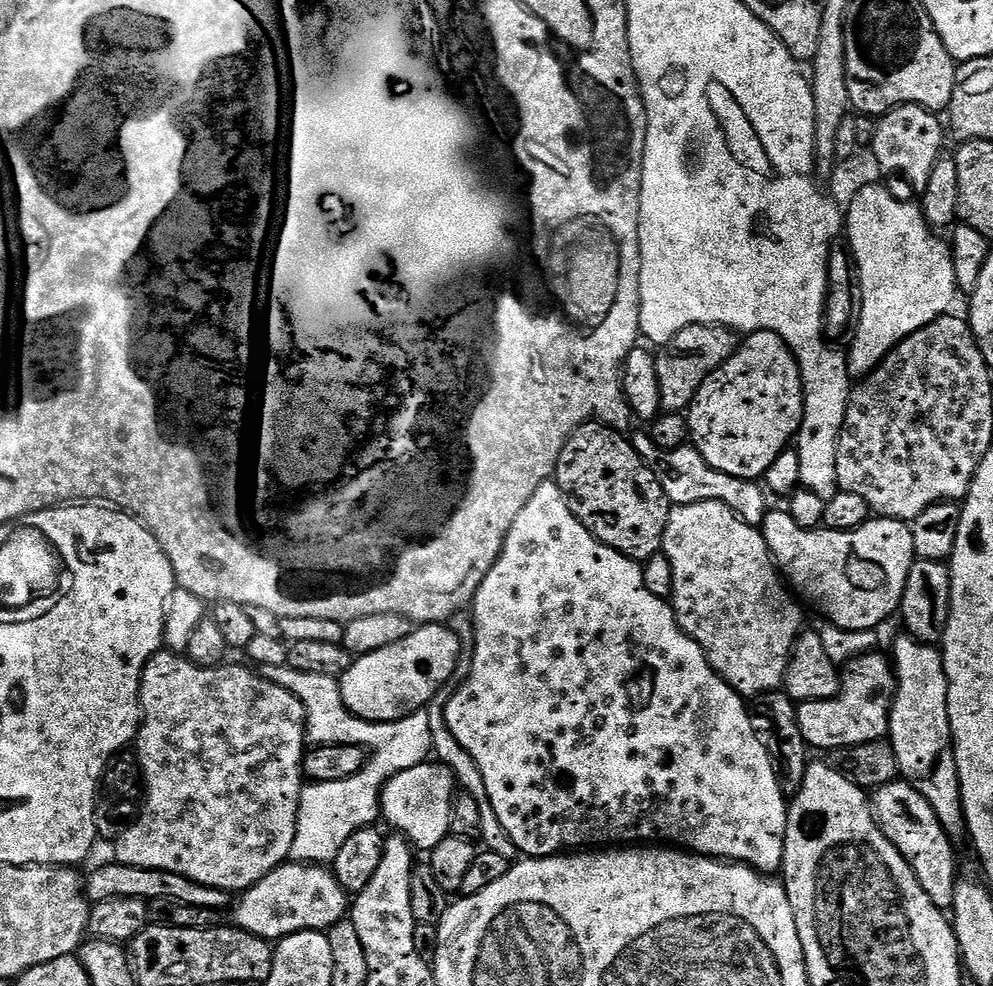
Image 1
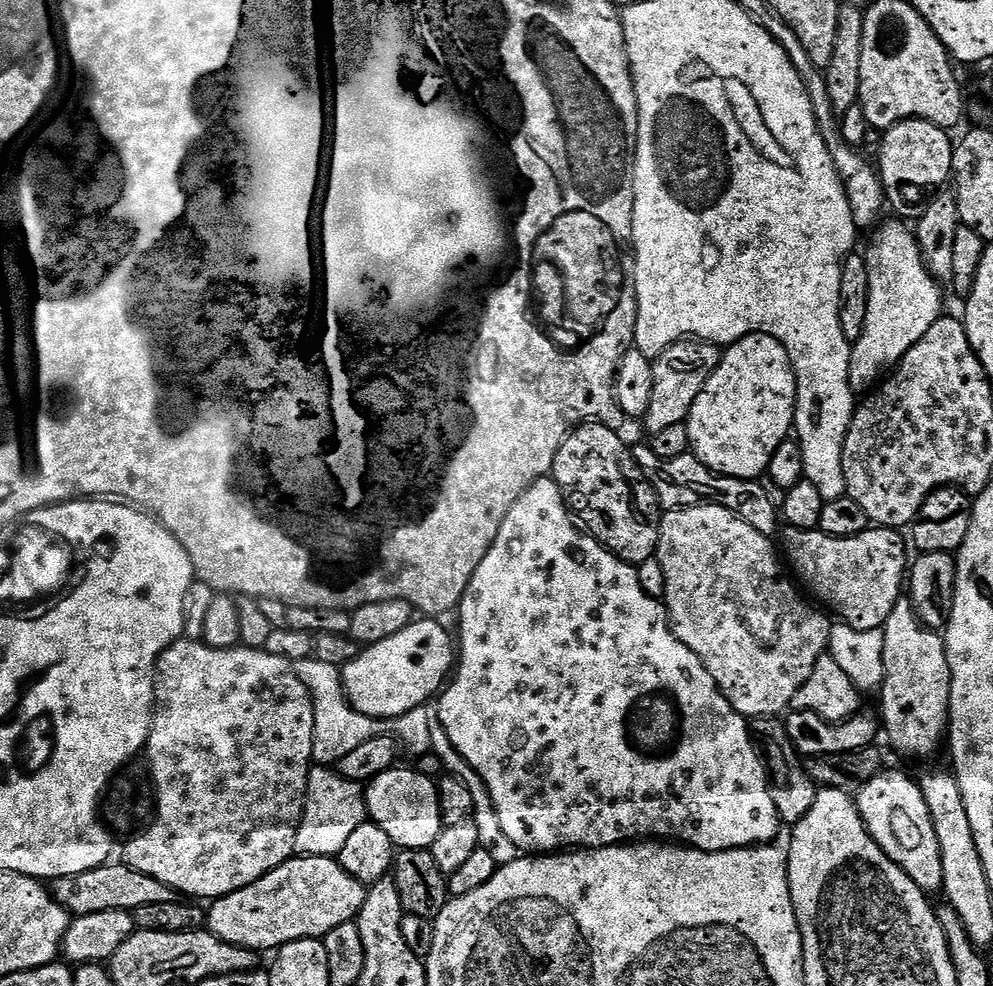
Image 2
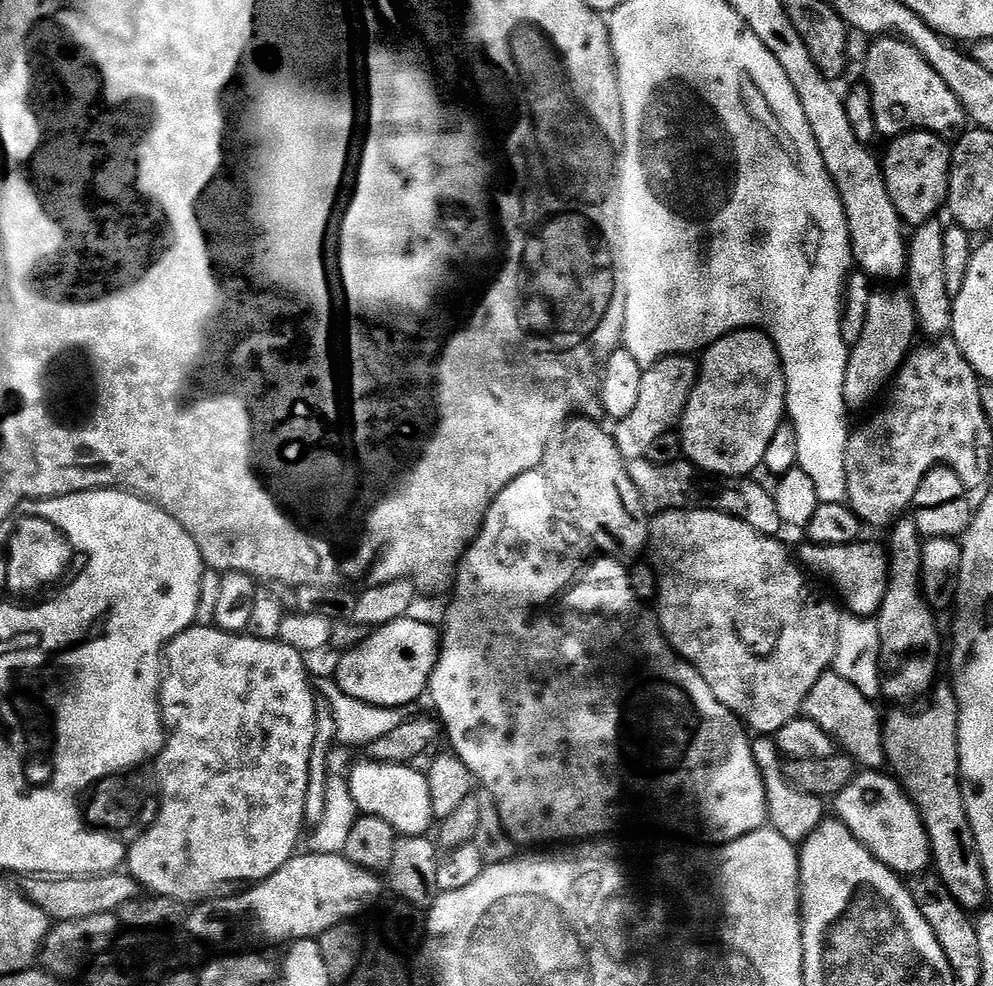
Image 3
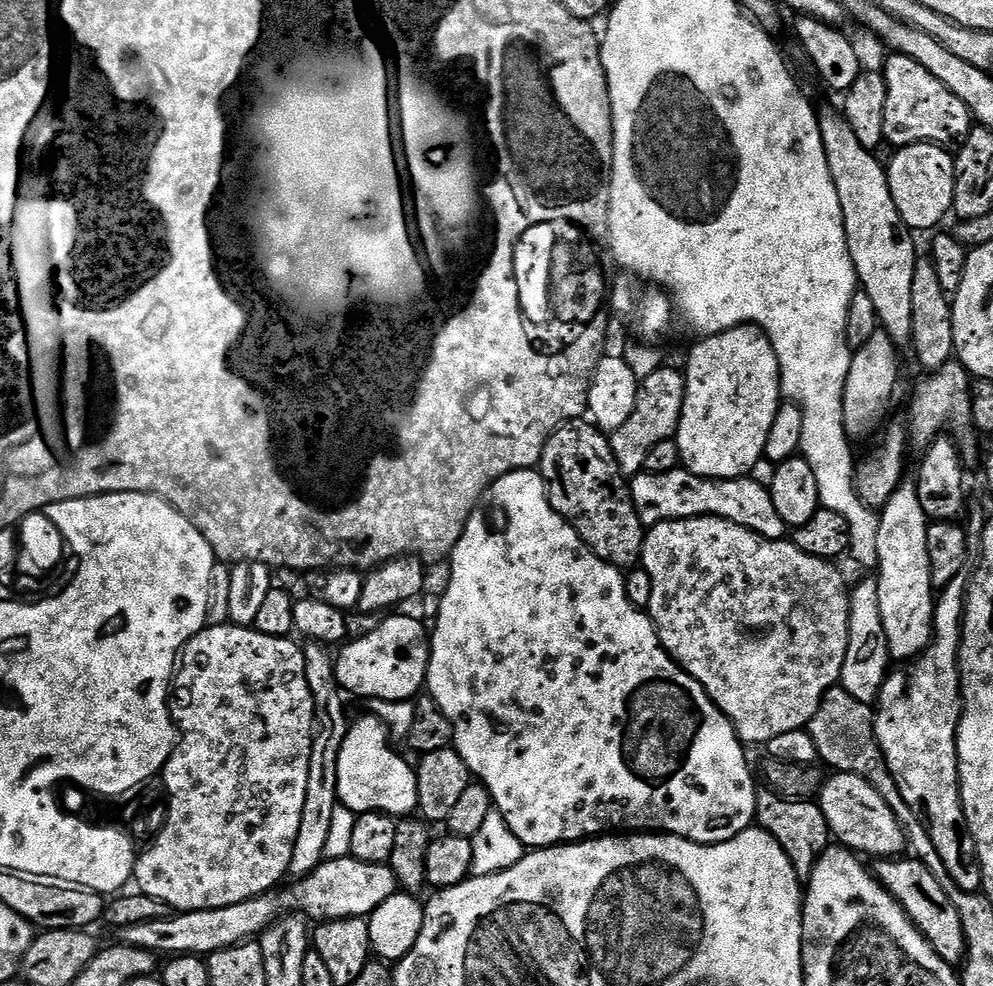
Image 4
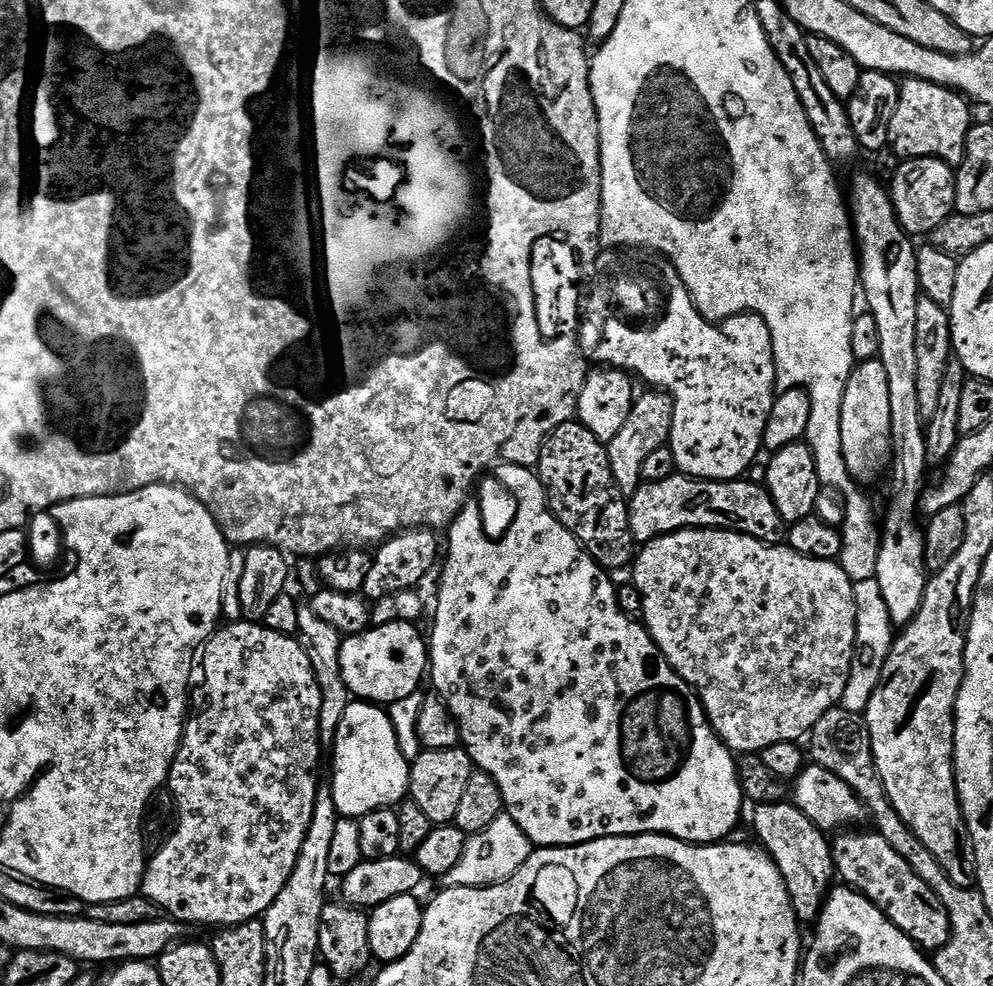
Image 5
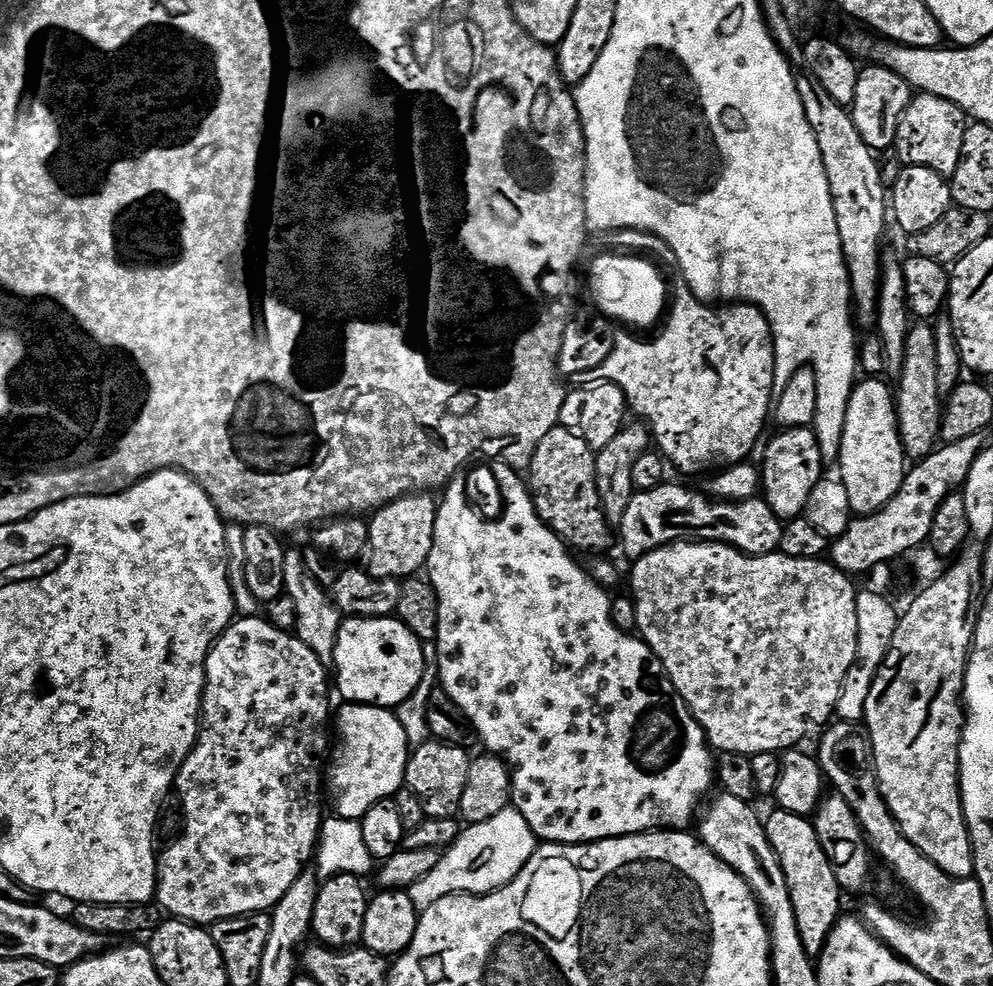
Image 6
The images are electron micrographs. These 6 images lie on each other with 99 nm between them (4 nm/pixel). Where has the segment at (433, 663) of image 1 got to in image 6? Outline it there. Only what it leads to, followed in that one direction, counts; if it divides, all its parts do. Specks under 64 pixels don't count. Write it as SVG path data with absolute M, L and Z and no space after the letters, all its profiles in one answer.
M369 616L367 618L348 618L341 623L336 647L334 665L334 684L340 687L345 701L353 704L375 704L378 708L395 710L400 707L422 682L424 673L424 644L411 632L399 618L392 616Z

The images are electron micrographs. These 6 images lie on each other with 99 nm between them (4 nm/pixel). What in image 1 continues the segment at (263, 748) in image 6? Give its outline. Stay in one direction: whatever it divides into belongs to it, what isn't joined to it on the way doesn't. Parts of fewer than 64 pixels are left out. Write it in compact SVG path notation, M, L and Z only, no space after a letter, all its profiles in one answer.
M176 650L155 652L146 662L140 679L140 711L142 713L140 730L136 733L134 741L134 752L140 761L140 768L144 772L144 799L135 819L121 831L119 836L115 837L115 863L146 870L182 874L195 884L239 894L245 892L247 888L253 888L258 881L266 878L266 874L273 872L279 864L285 863L291 857L298 822L300 792L306 783L304 775L306 751L304 707L300 699L289 688L275 684L266 679L255 667L244 664L225 662L207 668L201 664L195 664L194 661L188 659L187 655Z

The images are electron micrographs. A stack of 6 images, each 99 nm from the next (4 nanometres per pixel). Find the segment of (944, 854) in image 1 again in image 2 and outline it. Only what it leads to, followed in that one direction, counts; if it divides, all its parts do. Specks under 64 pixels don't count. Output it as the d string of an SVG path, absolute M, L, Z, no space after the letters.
M880 771L877 776L870 778L870 782L859 785L854 799L858 806L858 814L866 826L866 830L882 846L882 850L896 863L912 881L926 894L939 893L944 887L942 878L942 858L938 850L938 836L934 834L934 824L930 818L930 810L926 806L926 800L922 794L919 783L911 780L904 772Z

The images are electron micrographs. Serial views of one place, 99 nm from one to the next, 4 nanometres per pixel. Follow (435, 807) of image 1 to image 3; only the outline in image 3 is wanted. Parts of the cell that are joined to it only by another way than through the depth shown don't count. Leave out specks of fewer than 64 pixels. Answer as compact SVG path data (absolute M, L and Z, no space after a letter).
M363 762L364 764L356 764L352 768L352 773L346 776L350 790L352 791L352 797L356 803L357 809L365 816L377 816L382 818L386 822L390 822L390 826L394 826L394 830L401 836L422 836L425 835L429 830L428 827L433 827L434 817L432 814L432 807L430 806L430 786L428 785L428 777L423 771L419 772L419 767L409 766L407 764L377 764L375 762Z

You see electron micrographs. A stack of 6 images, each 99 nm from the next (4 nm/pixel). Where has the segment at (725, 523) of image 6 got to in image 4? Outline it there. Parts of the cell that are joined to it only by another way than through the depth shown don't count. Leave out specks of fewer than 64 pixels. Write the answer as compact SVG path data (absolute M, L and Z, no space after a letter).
M681 466L666 474L639 472L637 476L631 477L630 491L638 518L645 526L667 520L689 520L695 516L717 516L768 540L785 539L786 526L774 506L771 491L752 479L711 480L705 476L696 476Z

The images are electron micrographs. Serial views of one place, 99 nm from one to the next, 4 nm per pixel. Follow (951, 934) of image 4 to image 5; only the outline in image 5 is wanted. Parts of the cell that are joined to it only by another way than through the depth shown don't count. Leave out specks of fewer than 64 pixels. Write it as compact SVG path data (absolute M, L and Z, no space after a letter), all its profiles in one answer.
M856 830L837 831L831 841L835 875L839 879L841 876L847 887L870 898L870 902L874 902L874 906L878 906L878 910L882 910L882 914L886 914L888 920L894 922L894 926L898 926L898 930L902 930L902 934L909 936L925 953L939 952L952 933L950 914L942 898L938 898L926 881L918 878L914 866L910 866L910 862L906 862L906 858L902 858L902 854L898 854L898 850L894 850L880 832L852 831Z

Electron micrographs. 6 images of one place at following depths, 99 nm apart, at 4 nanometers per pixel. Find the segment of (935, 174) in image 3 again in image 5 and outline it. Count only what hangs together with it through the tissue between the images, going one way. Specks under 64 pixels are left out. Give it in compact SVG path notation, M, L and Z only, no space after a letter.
M913 156L905 159L898 166L898 174L890 182L890 195L896 208L896 217L905 232L913 238L927 237L946 217L953 215L956 207L956 174L953 165L933 156Z

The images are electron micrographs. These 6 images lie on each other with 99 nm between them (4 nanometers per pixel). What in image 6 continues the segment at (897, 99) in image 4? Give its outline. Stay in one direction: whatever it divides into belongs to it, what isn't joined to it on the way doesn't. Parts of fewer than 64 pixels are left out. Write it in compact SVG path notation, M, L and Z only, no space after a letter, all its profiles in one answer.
M913 95L906 114L902 114L894 151L901 165L910 168L922 166L950 178L958 170L958 162L962 158L965 127L965 114L954 102L946 102L946 98L937 96Z

